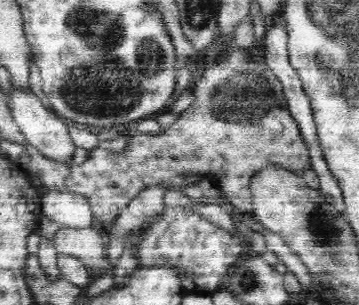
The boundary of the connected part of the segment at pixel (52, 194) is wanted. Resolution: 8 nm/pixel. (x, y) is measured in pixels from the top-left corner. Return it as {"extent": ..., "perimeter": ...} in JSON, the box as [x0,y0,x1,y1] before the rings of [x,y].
{"extent":[40,191,95,228],"perimeter":[[[48,191],[40,199],[40,207],[47,218],[63,227],[89,228],[95,223],[91,205],[83,196],[63,191]]]}

